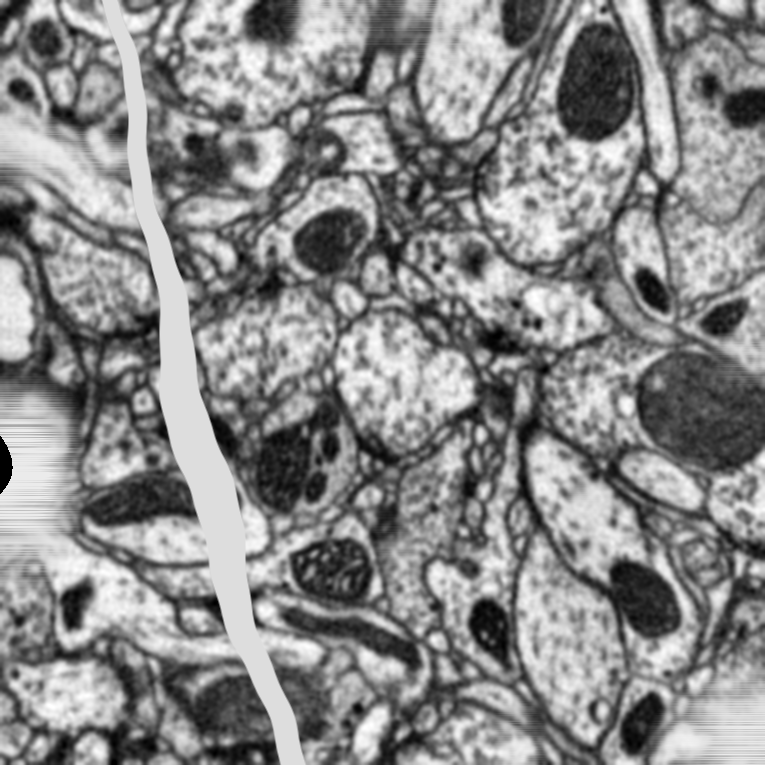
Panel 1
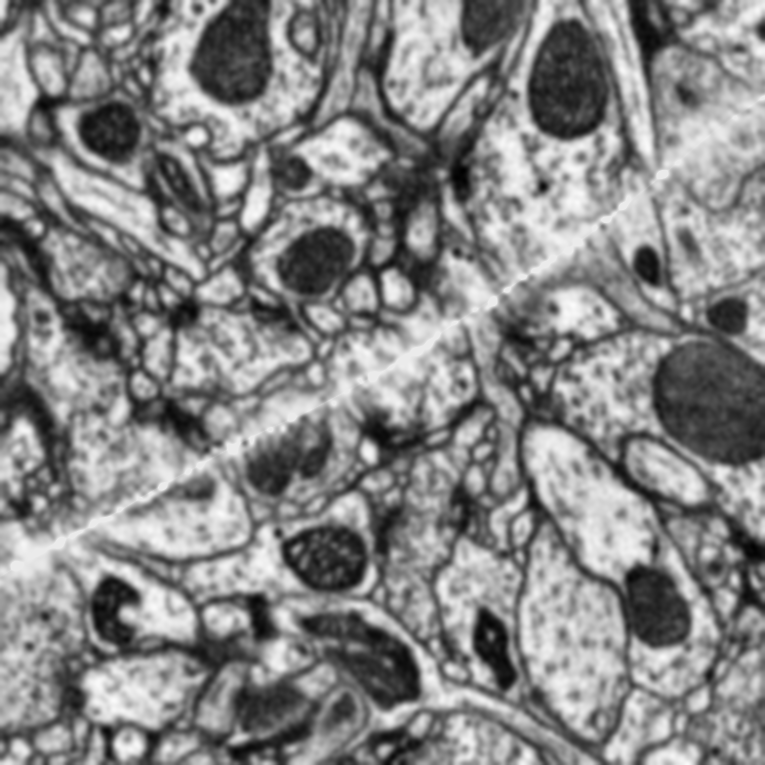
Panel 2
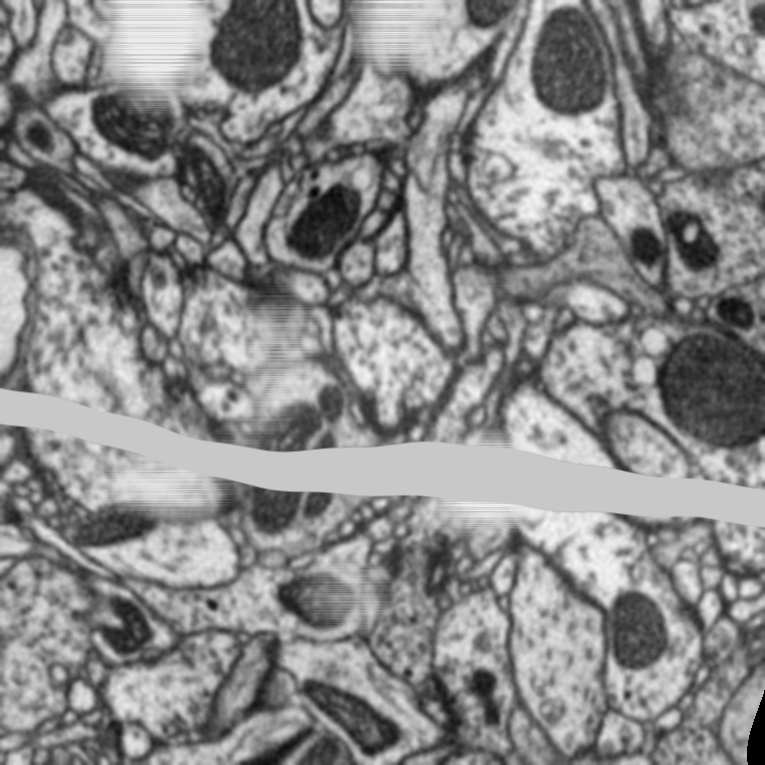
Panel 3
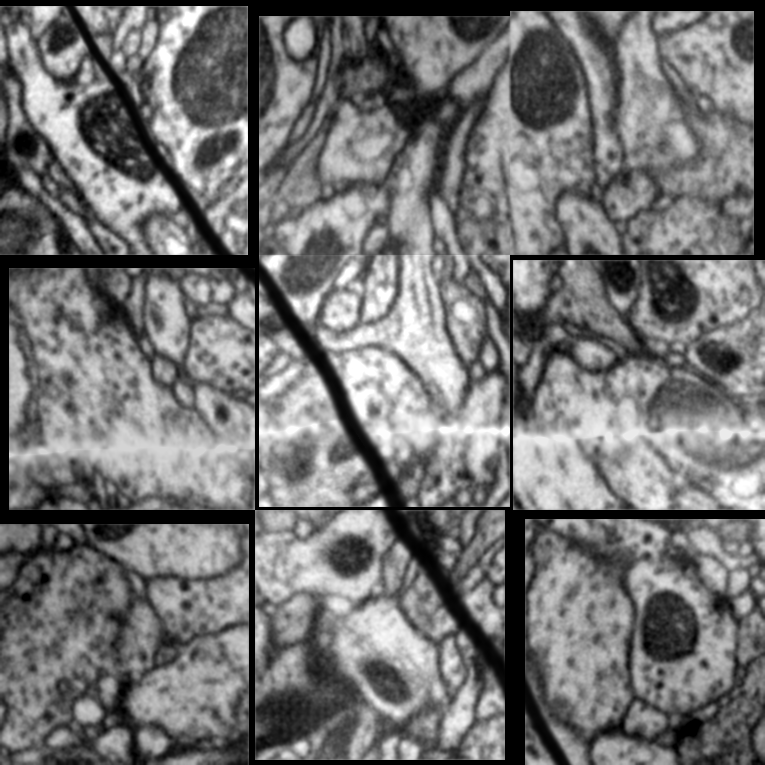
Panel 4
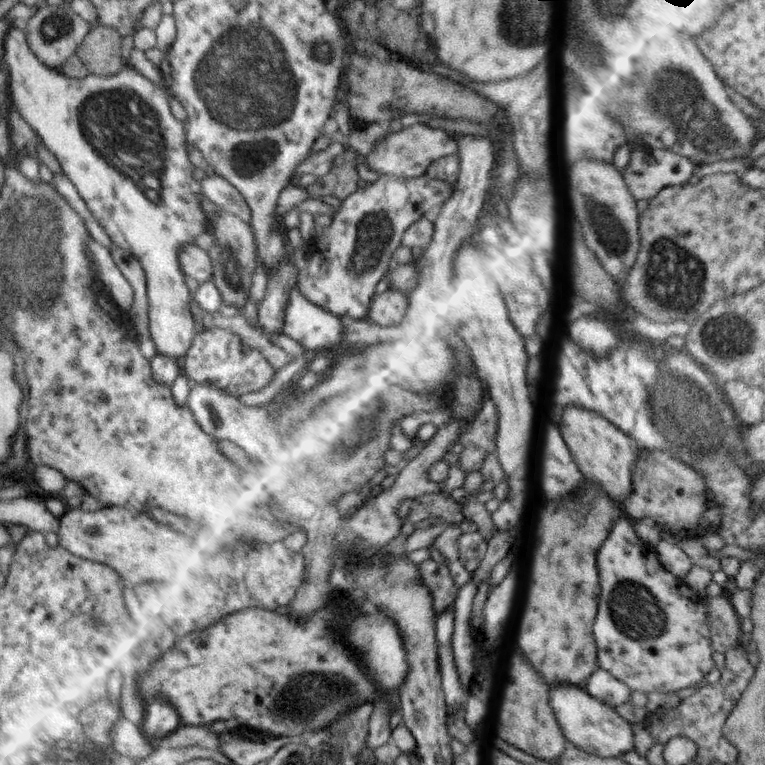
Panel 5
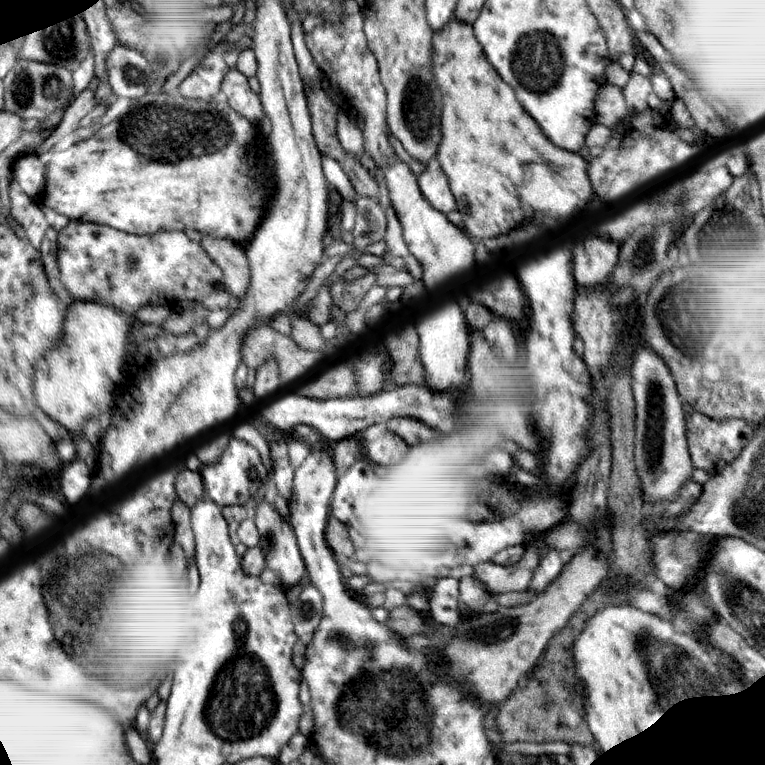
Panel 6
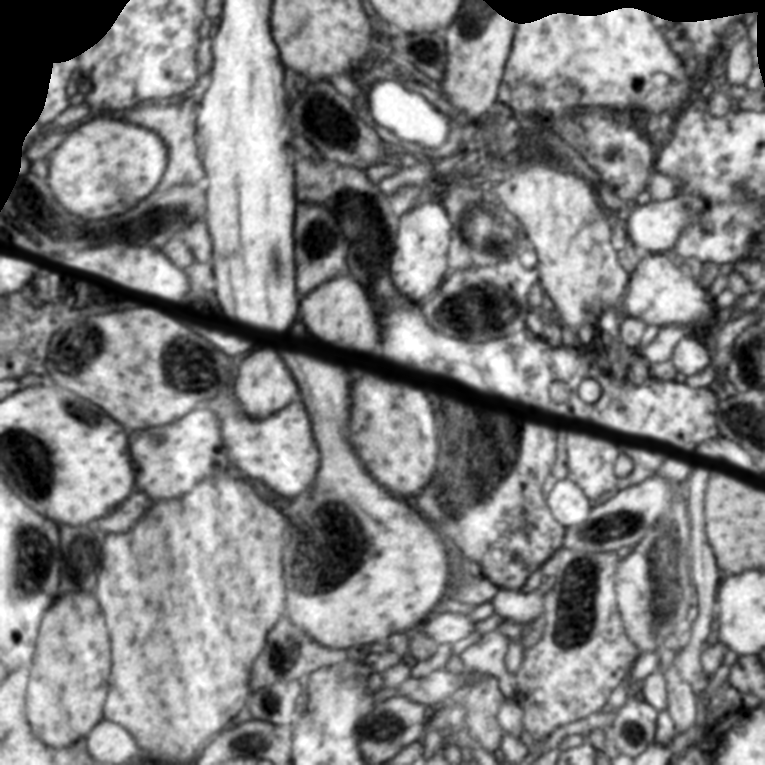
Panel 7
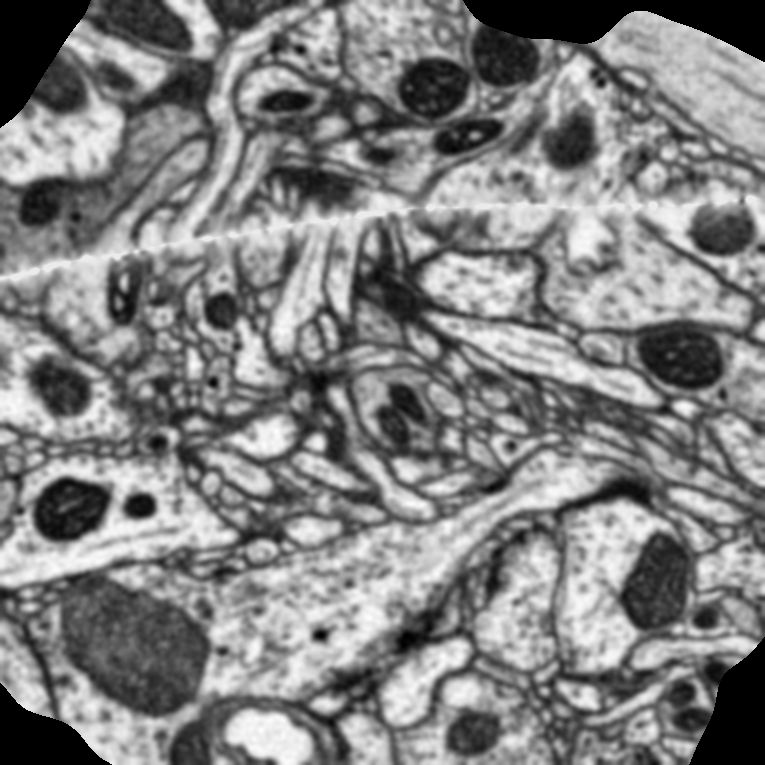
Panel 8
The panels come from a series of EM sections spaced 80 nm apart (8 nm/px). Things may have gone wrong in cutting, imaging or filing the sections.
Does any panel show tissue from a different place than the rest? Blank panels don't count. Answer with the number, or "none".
7

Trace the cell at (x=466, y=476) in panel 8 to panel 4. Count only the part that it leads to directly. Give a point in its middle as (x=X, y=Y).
(x=220, y=411)

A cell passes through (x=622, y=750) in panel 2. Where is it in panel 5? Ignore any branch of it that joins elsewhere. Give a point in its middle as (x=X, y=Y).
(x=603, y=688)

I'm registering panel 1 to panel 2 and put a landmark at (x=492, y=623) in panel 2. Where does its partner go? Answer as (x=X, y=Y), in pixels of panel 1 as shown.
(x=493, y=619)

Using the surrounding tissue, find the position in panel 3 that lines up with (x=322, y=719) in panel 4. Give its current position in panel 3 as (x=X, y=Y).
(x=293, y=752)

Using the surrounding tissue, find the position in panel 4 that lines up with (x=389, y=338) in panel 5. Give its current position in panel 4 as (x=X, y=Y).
(x=339, y=343)

